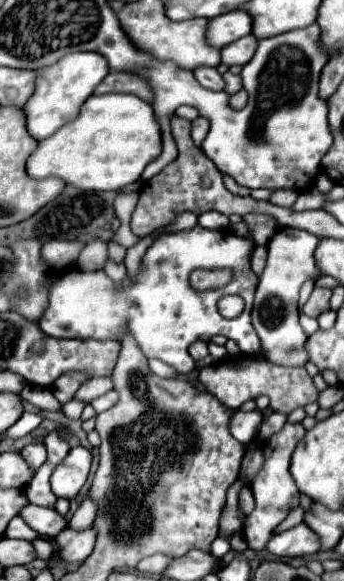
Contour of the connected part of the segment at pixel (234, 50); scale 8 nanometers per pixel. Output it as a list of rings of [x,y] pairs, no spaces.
[[[248,34],[248,36],[244,36],[244,38],[240,38],[240,40],[236,40],[236,42],[228,44],[228,46],[224,46],[224,48],[220,50],[222,64],[226,64],[226,66],[232,66],[232,64],[244,66],[244,64],[254,56],[256,44],[258,44],[258,40],[256,40],[252,34]]]

